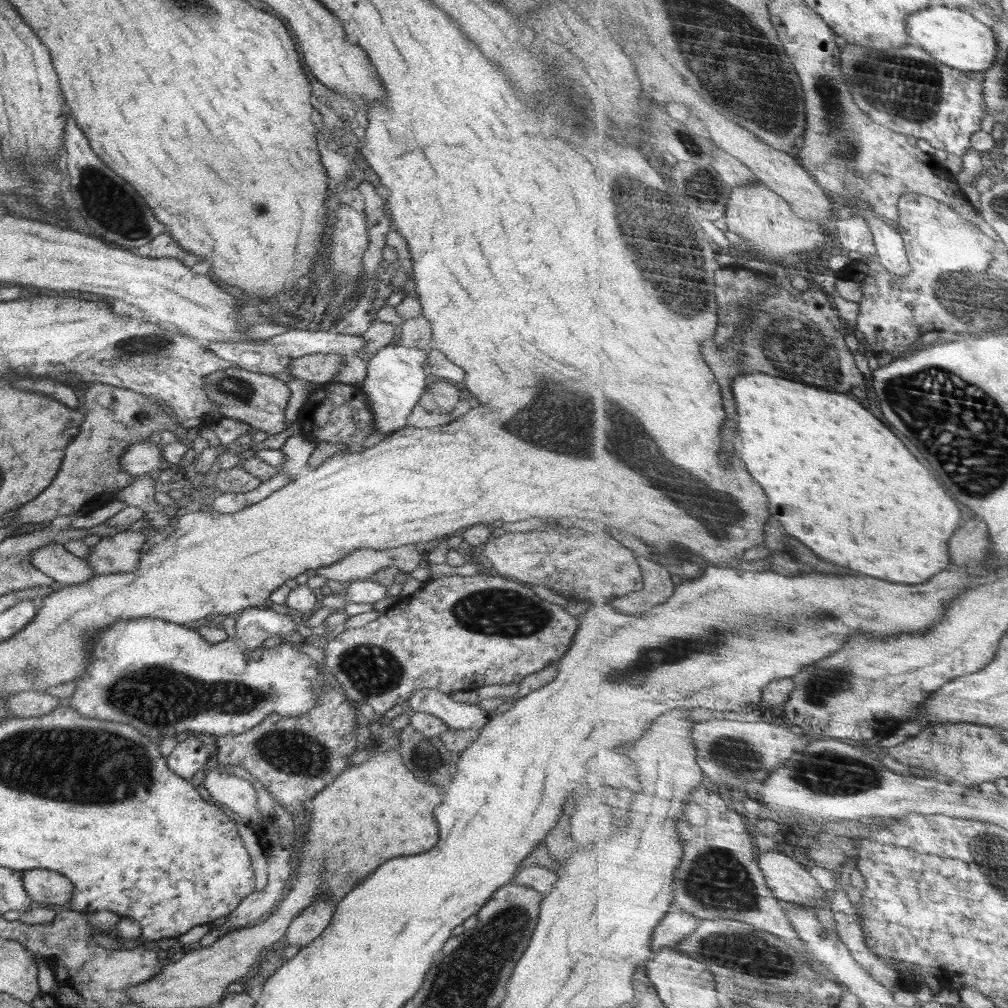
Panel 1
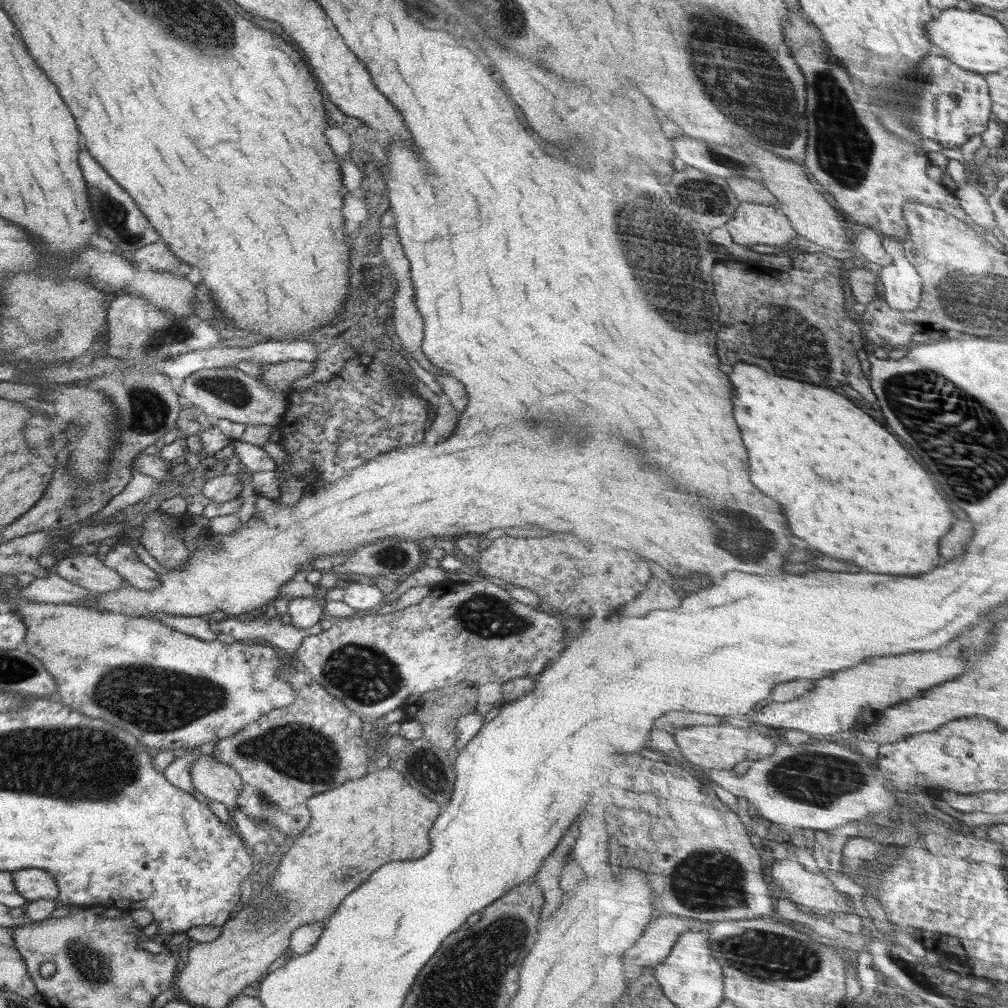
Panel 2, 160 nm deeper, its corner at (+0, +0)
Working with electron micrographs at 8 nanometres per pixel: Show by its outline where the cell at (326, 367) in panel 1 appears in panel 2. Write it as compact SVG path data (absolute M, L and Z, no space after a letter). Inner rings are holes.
M289 360L279 363L261 365L262 374L259 379L265 382L271 390L284 390L290 392L293 382L305 377L314 371L316 363L308 361Z

